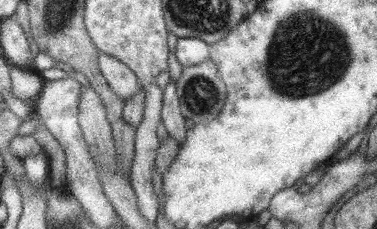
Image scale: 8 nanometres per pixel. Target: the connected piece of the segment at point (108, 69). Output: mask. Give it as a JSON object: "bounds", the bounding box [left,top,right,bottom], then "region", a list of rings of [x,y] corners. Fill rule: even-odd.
{"bounds":[98,53,141,103],"region":[[[98,53],[98,62],[107,84],[125,103],[141,89],[141,83],[137,80],[136,74],[118,59]]]}

